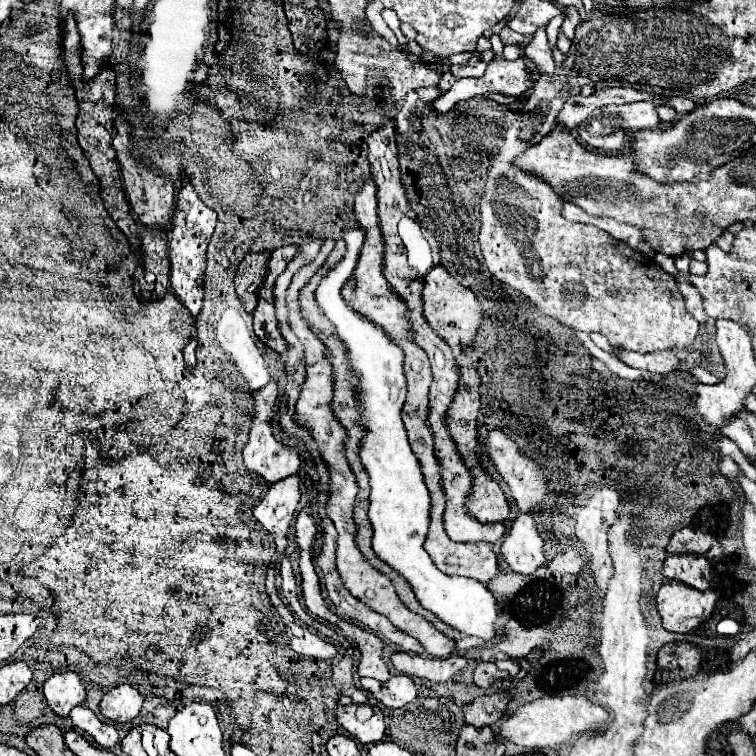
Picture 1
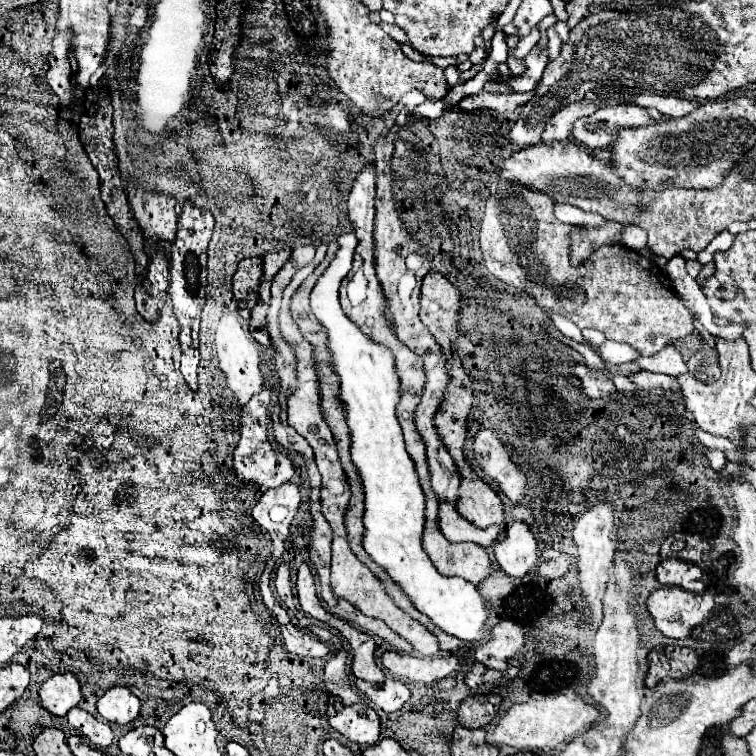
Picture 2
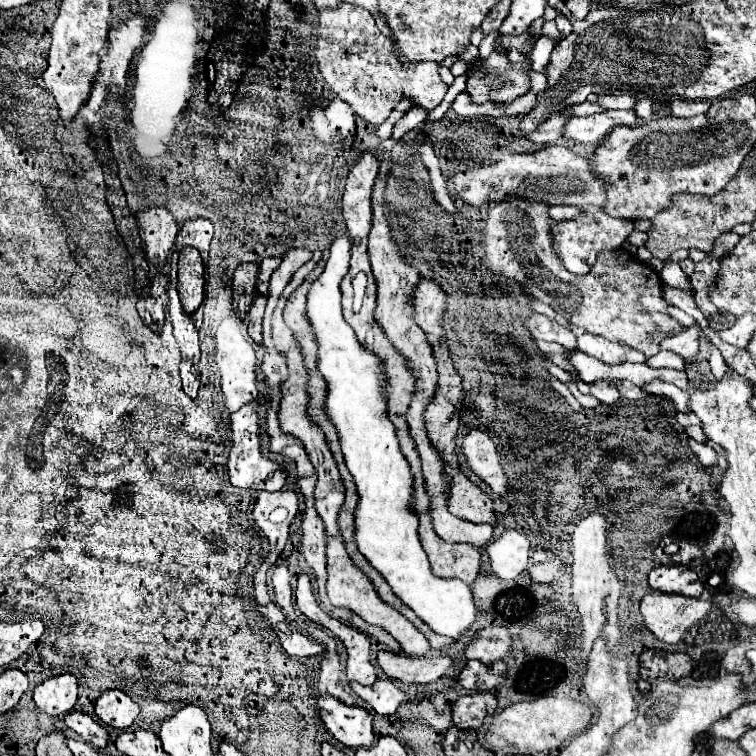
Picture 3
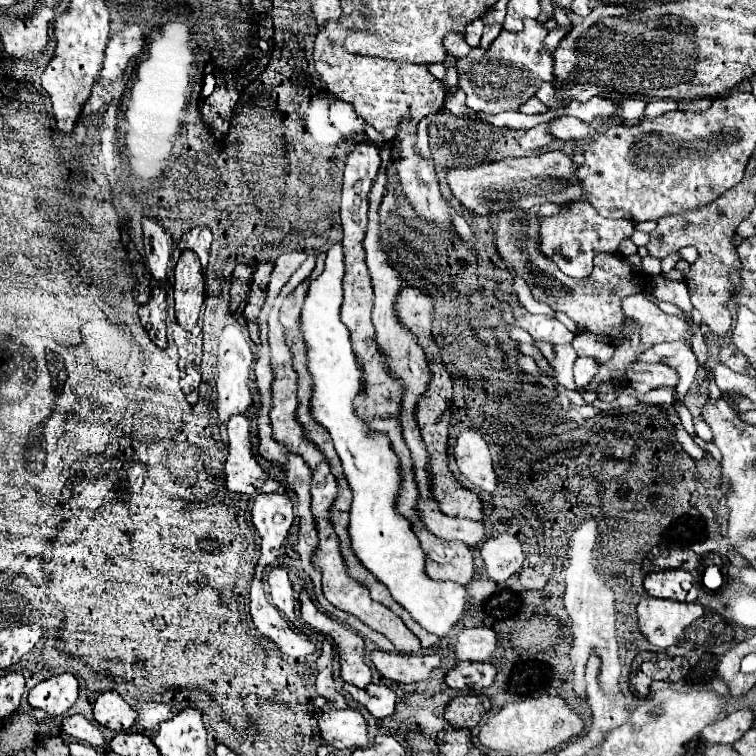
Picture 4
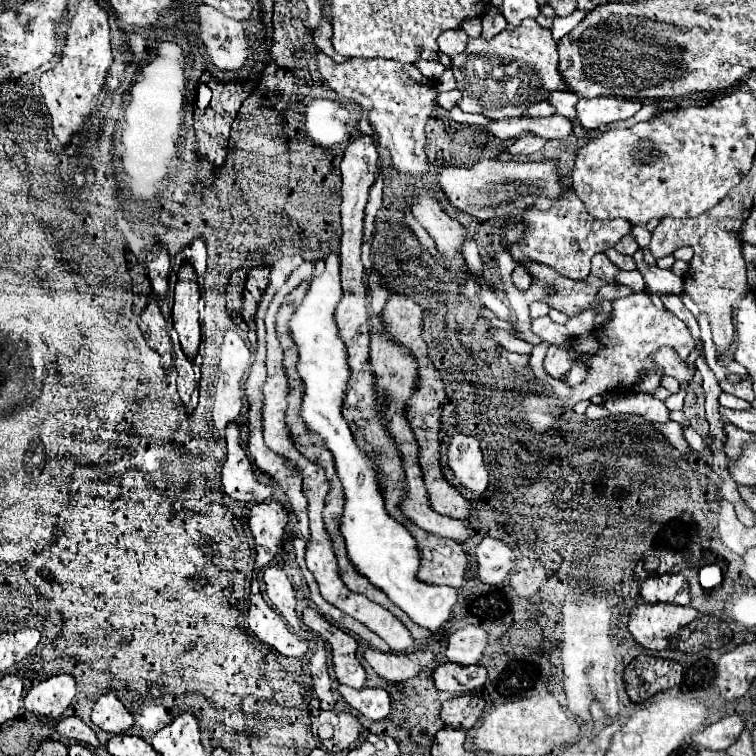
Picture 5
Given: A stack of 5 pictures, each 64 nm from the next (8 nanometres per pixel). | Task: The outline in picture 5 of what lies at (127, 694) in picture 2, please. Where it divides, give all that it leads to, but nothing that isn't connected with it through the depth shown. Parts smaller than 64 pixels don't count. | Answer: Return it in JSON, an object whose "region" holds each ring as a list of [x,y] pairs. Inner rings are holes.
{"region":[[[112,692],[98,698],[90,720],[92,724],[96,724],[100,730],[108,734],[124,734],[134,722],[132,714],[124,708],[124,704]]]}

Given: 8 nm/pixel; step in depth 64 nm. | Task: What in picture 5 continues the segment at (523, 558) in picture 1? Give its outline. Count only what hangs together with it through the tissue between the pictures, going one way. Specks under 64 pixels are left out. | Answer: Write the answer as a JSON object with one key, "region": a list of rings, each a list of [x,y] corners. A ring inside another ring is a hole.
{"region":[[[484,538],[474,550],[476,556],[476,578],[484,584],[498,586],[512,570],[516,552],[502,540]]]}

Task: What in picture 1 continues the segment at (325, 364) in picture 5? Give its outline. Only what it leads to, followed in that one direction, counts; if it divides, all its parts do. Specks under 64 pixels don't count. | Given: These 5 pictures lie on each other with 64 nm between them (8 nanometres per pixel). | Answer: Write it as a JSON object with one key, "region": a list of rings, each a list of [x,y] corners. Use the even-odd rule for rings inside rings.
{"region":[[[360,228],[350,230],[342,236],[342,240],[346,242],[346,254],[318,284],[316,304],[320,312],[334,324],[336,338],[344,344],[346,360],[352,370],[354,400],[360,412],[358,424],[364,430],[358,456],[370,478],[368,520],[372,524],[372,550],[382,562],[386,562],[410,584],[418,604],[424,610],[432,612],[438,620],[464,636],[492,640],[496,638],[494,622],[498,616],[494,594],[476,580],[442,574],[438,568],[434,568],[434,562],[424,550],[424,540],[430,524],[430,494],[424,484],[420,462],[410,450],[400,418],[406,398],[406,376],[402,370],[404,352],[386,338],[382,328],[370,324],[370,320],[356,314],[342,300],[340,290],[342,284],[346,284],[346,280],[350,278],[354,264],[358,262],[358,254],[364,244],[364,232]]]}

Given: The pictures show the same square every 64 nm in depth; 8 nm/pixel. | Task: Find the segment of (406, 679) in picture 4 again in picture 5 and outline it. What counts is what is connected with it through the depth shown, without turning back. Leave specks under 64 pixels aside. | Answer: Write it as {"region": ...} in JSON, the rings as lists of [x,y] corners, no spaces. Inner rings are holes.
{"region":[[[428,649],[408,652],[407,654],[384,654],[378,650],[364,650],[364,660],[388,682],[404,682],[408,678],[414,678],[424,666],[434,662],[435,655]]]}

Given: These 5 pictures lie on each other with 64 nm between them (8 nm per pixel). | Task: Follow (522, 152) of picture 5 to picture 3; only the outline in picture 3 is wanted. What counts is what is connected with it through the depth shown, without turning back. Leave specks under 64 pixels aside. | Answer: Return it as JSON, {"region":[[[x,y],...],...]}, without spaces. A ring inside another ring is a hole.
{"region":[[[550,116],[528,134],[528,140],[534,144],[556,144],[556,140],[562,138],[562,128],[566,120],[568,116]]]}

